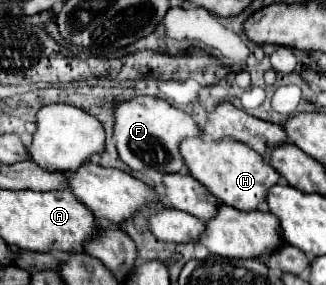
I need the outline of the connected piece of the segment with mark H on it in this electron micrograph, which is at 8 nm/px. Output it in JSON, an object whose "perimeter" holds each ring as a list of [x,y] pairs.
{"perimeter":[[[185,137],[179,143],[179,153],[189,169],[189,175],[193,175],[221,203],[235,209],[257,209],[265,201],[269,187],[281,179],[281,175],[269,167],[259,153],[253,153],[251,147],[231,137],[213,143],[207,143],[201,137]]]}

